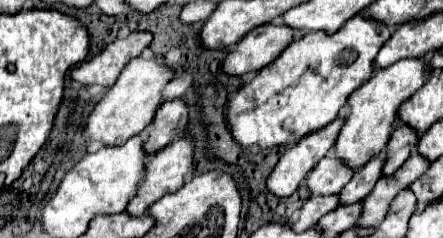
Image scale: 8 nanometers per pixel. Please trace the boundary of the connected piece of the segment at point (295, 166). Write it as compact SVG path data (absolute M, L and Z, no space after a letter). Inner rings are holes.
M336 118L332 124L328 124L322 130L306 134L298 144L290 146L282 158L278 160L274 172L268 176L268 192L288 198L294 194L300 186L300 182L306 178L310 168L322 160L330 148L334 146L334 140L338 140L338 128L342 128L344 118Z

